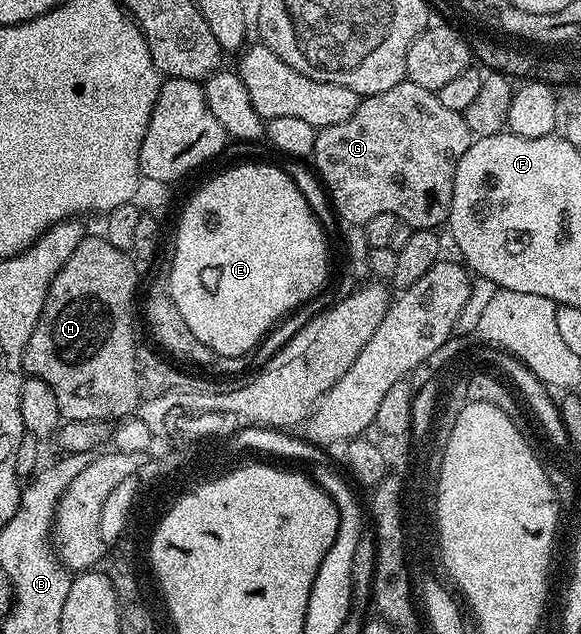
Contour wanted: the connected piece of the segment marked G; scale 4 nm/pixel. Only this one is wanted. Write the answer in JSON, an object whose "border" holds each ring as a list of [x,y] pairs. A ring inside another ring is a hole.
{"border":[[[406,80],[387,92],[362,97],[359,108],[343,124],[320,127],[311,162],[317,165],[317,174],[338,216],[349,222],[345,224],[364,224],[379,212],[391,212],[414,230],[437,230],[449,221],[455,168],[474,140],[464,114],[444,106],[436,92]]]}

